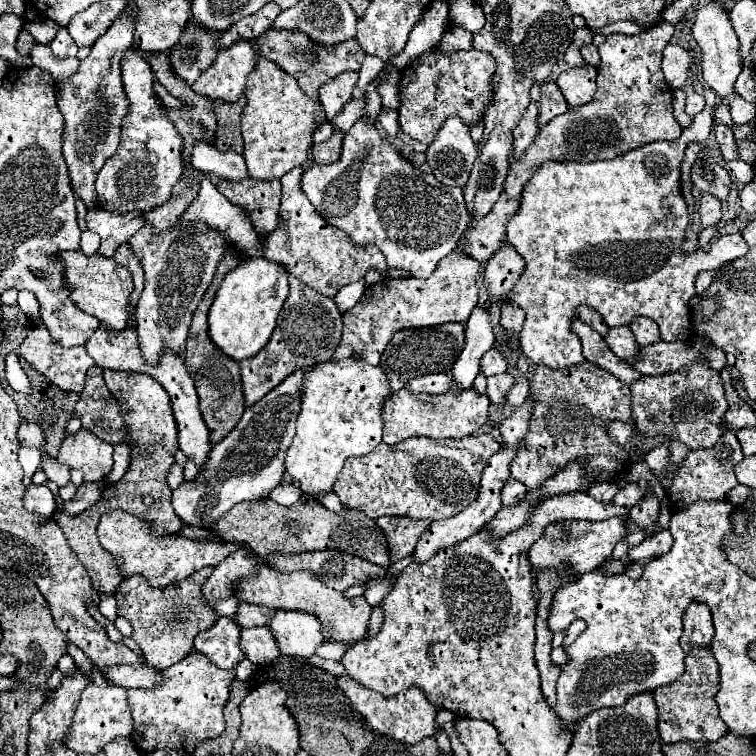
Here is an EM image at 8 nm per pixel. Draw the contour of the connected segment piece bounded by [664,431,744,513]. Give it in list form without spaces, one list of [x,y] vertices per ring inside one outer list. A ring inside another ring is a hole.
[[[726,431],[718,439],[718,443],[710,449],[690,451],[684,457],[682,465],[674,471],[672,483],[664,489],[670,511],[678,513],[696,501],[724,501],[728,491],[732,491],[732,487],[738,485],[738,479],[734,475],[734,465],[740,463],[742,457],[744,455],[742,455],[742,449],[740,449],[740,443],[738,443],[734,431]]]

